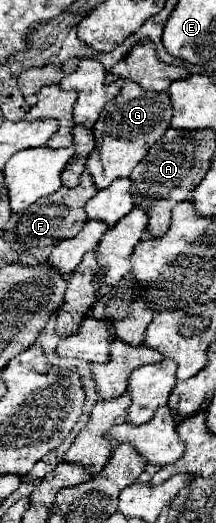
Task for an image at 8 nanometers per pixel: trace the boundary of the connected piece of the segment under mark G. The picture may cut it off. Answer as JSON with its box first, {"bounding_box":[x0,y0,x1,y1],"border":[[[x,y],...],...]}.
{"bounding_box":[87,82,171,190],"border":[[[125,82],[115,100],[111,100],[93,126],[95,150],[87,156],[87,172],[97,190],[107,188],[117,178],[127,178],[145,158],[147,150],[165,134],[171,122],[171,100],[165,92],[151,92],[133,82]]]}

